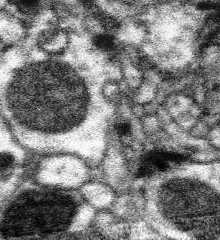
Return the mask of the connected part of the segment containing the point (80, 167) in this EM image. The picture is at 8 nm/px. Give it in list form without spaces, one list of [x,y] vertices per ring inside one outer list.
[[[71,154],[44,155],[34,176],[37,184],[47,188],[79,190],[90,179],[91,167],[82,158]]]

